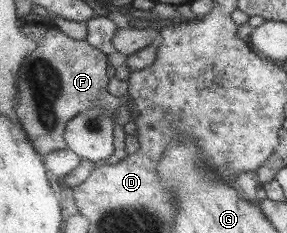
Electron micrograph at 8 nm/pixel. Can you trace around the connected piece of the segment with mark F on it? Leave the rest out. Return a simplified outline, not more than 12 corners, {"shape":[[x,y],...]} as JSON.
{"shape":[[47,25],[20,68],[16,118],[40,154],[68,123],[118,110],[109,59]]}

